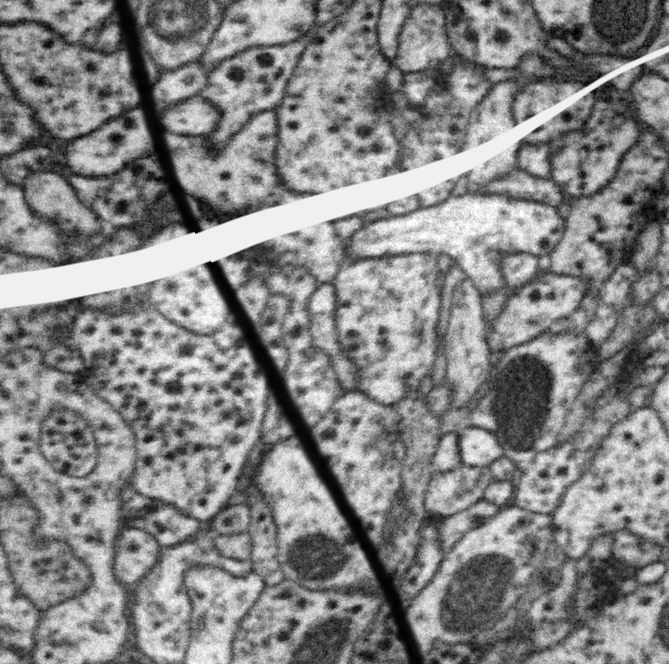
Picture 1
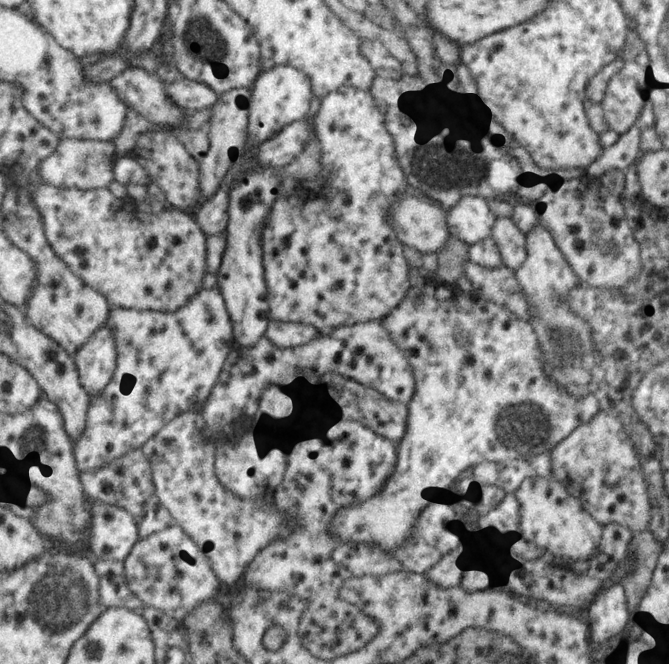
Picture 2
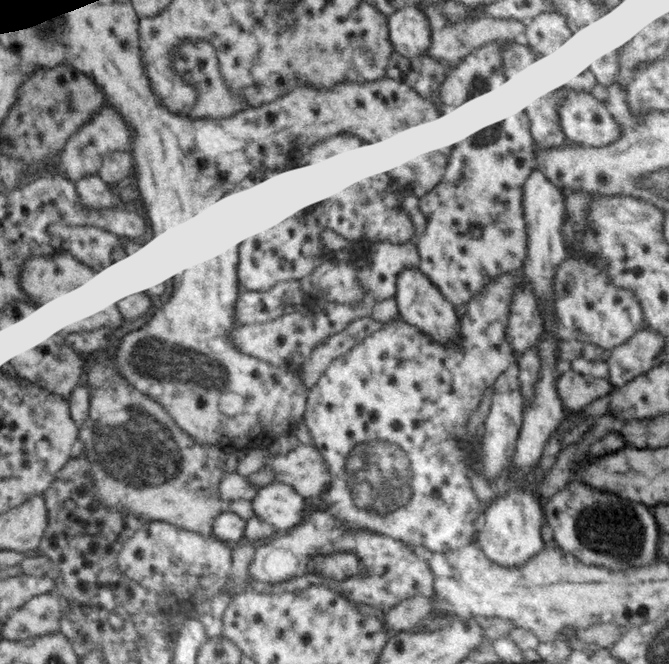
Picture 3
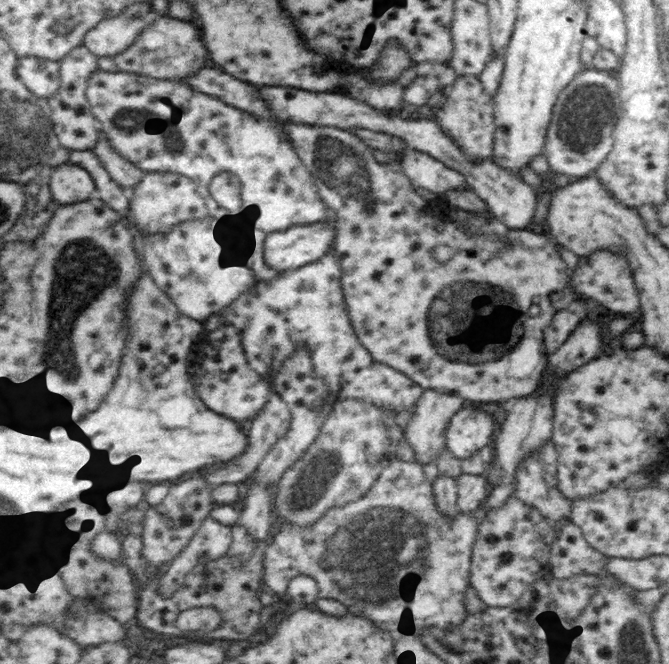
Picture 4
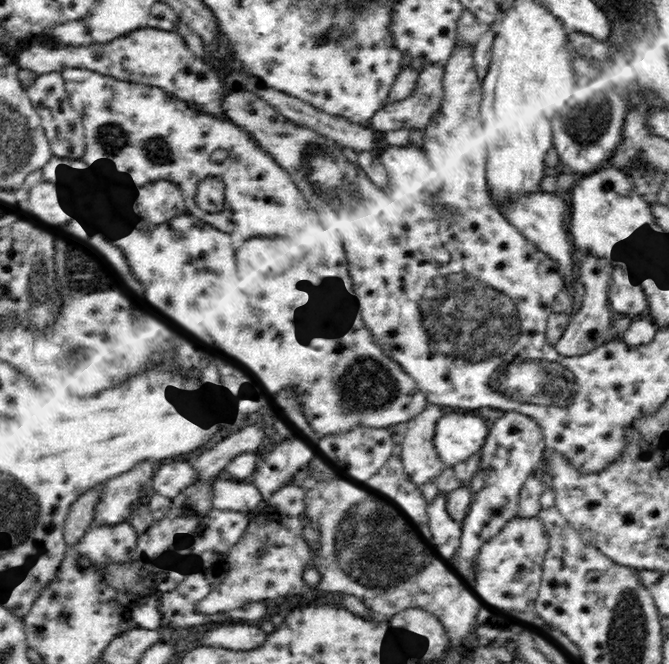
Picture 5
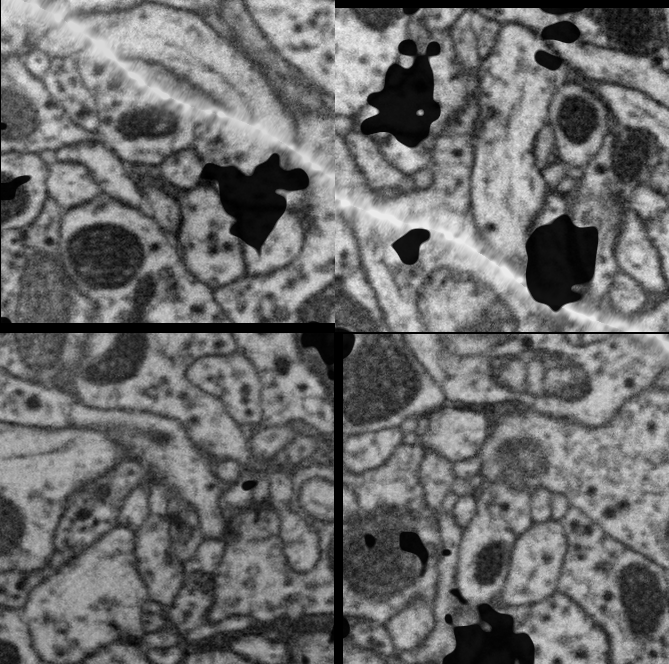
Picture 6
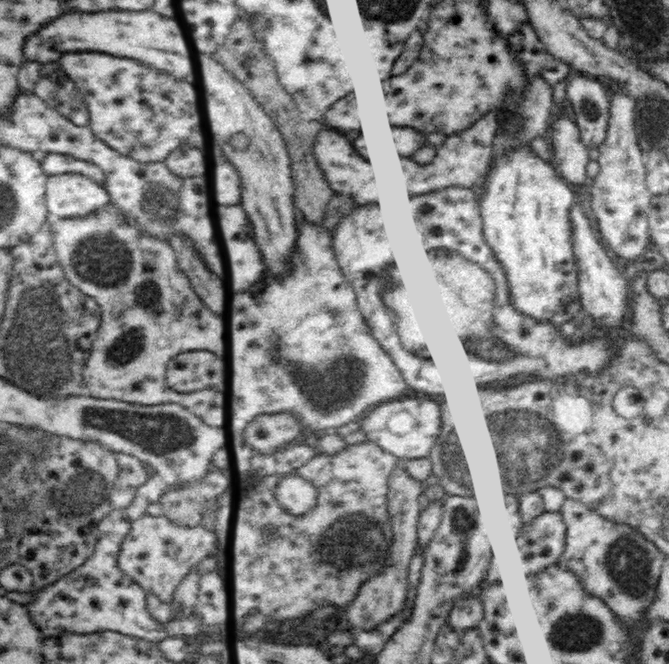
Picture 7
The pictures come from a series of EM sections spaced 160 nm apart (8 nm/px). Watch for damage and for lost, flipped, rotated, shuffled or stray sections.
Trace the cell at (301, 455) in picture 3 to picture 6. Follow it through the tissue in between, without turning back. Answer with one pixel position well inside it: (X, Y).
(437, 475)

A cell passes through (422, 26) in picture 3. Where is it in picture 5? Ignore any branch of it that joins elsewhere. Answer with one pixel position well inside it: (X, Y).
(53, 206)

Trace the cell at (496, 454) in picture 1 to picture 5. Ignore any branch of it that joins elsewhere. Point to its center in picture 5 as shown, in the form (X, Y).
(458, 438)

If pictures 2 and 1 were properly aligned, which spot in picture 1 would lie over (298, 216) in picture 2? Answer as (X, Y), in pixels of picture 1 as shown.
(436, 275)

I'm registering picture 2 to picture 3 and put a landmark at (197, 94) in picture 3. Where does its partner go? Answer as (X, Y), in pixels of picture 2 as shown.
(331, 590)

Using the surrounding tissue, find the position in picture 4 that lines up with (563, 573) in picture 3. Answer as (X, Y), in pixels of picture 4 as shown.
(609, 177)

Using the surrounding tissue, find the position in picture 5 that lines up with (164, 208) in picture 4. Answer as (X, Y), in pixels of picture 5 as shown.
(150, 223)

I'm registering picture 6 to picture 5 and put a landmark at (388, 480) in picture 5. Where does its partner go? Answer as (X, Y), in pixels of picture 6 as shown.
(405, 477)

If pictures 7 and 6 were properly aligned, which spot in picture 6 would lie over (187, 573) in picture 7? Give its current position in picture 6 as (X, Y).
(190, 574)

